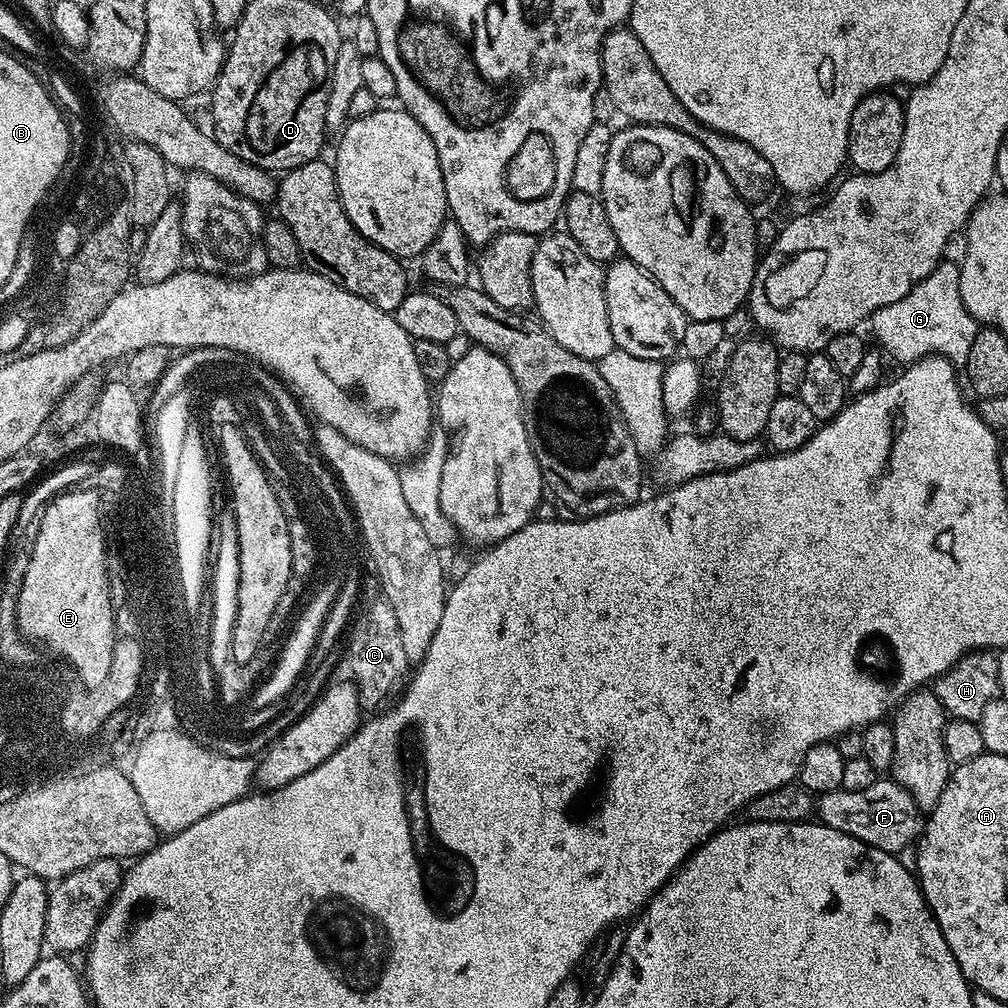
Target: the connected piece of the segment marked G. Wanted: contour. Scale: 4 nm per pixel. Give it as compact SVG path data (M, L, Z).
M941 262L924 280L919 280L898 302L882 306L870 317L872 332L879 347L889 352L900 366L915 364L926 356L945 356L954 365L968 363L970 346L978 331L976 319L966 310L960 293L960 265L953 262Z

